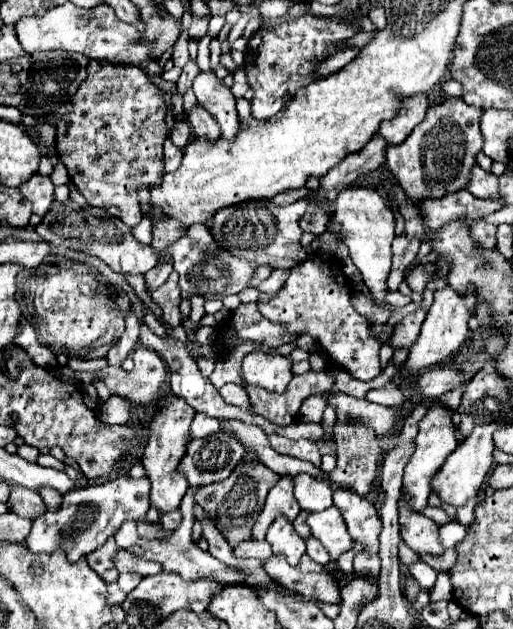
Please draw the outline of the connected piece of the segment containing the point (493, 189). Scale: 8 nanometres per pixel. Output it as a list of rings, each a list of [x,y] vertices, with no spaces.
[[[473,166],[471,168],[471,178],[467,184],[467,190],[473,196],[481,196],[481,198],[495,198],[497,194],[497,176],[493,176],[491,172],[485,172],[481,166]]]

